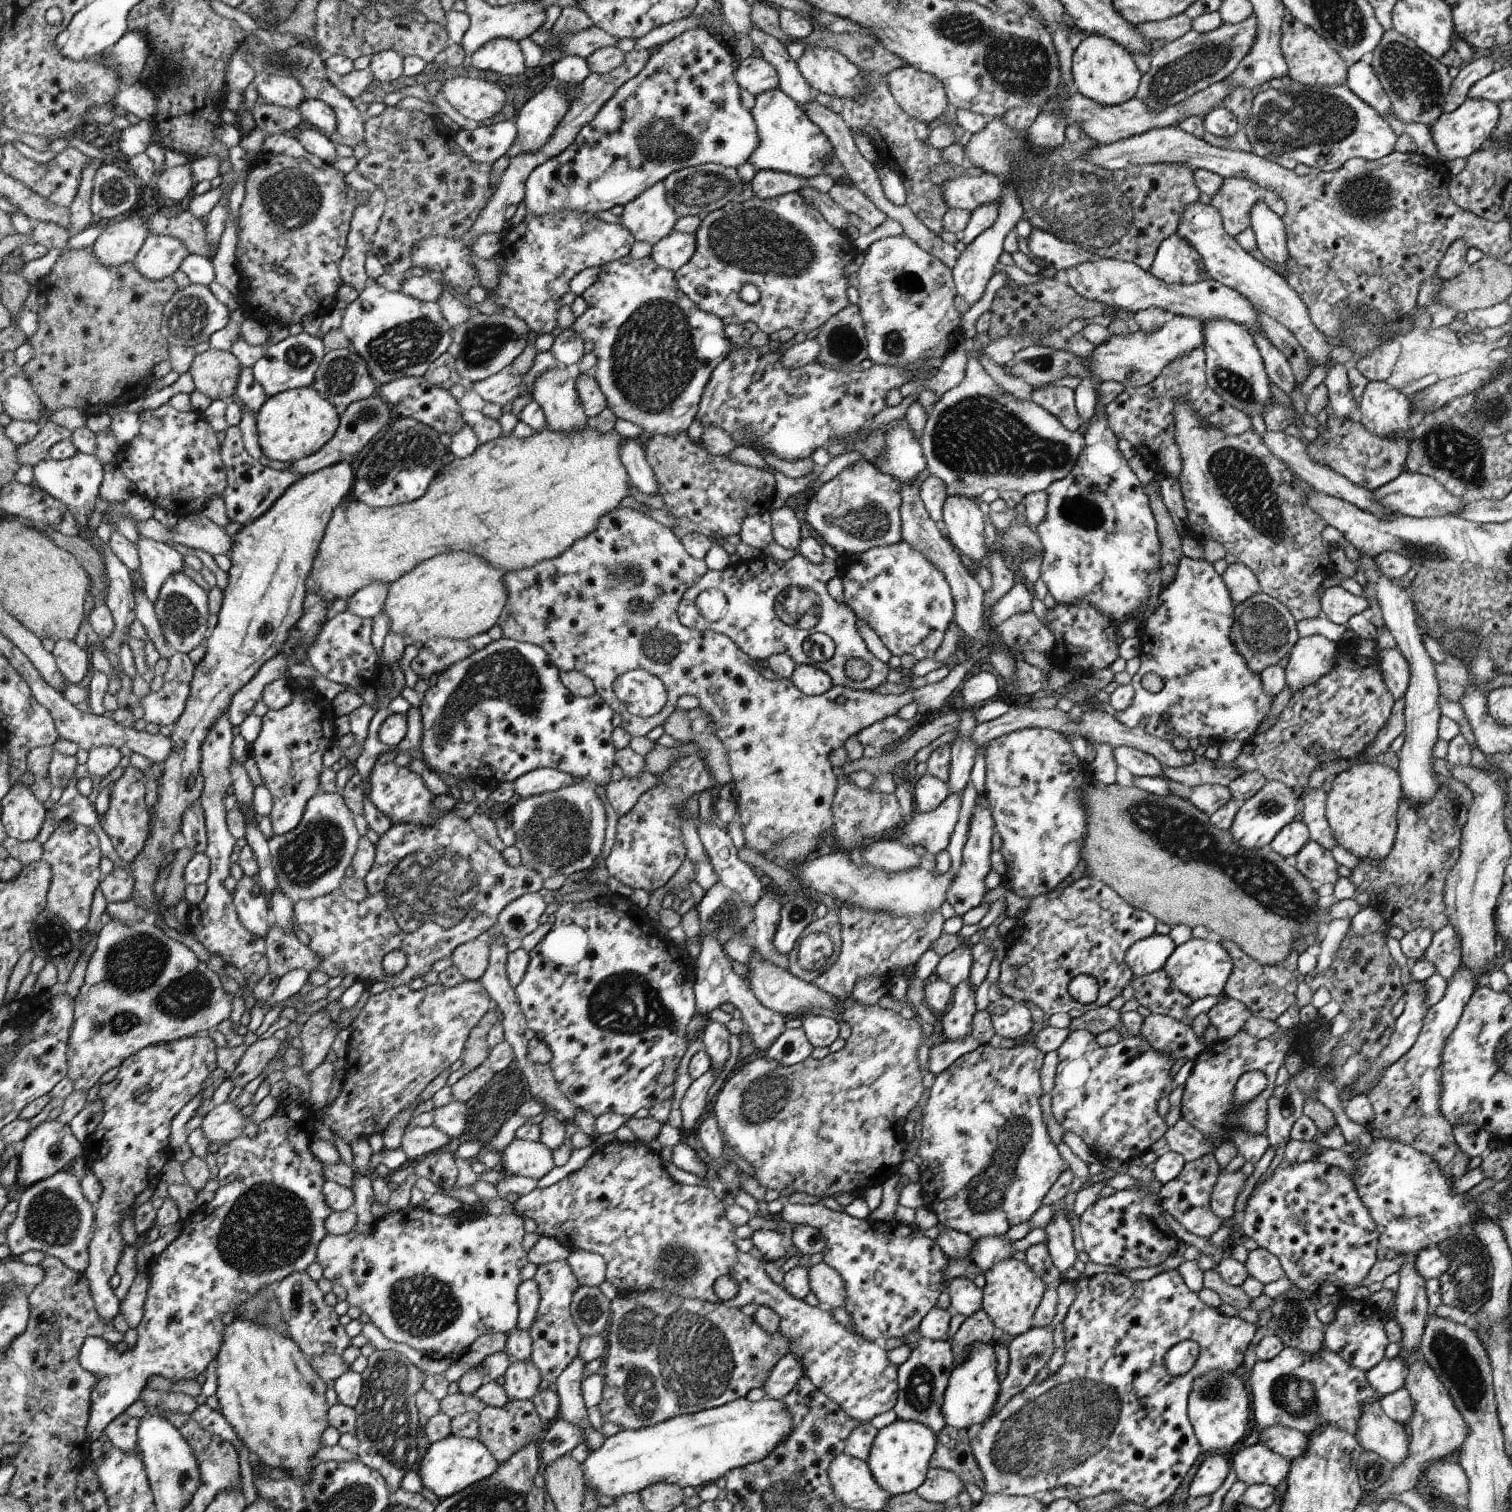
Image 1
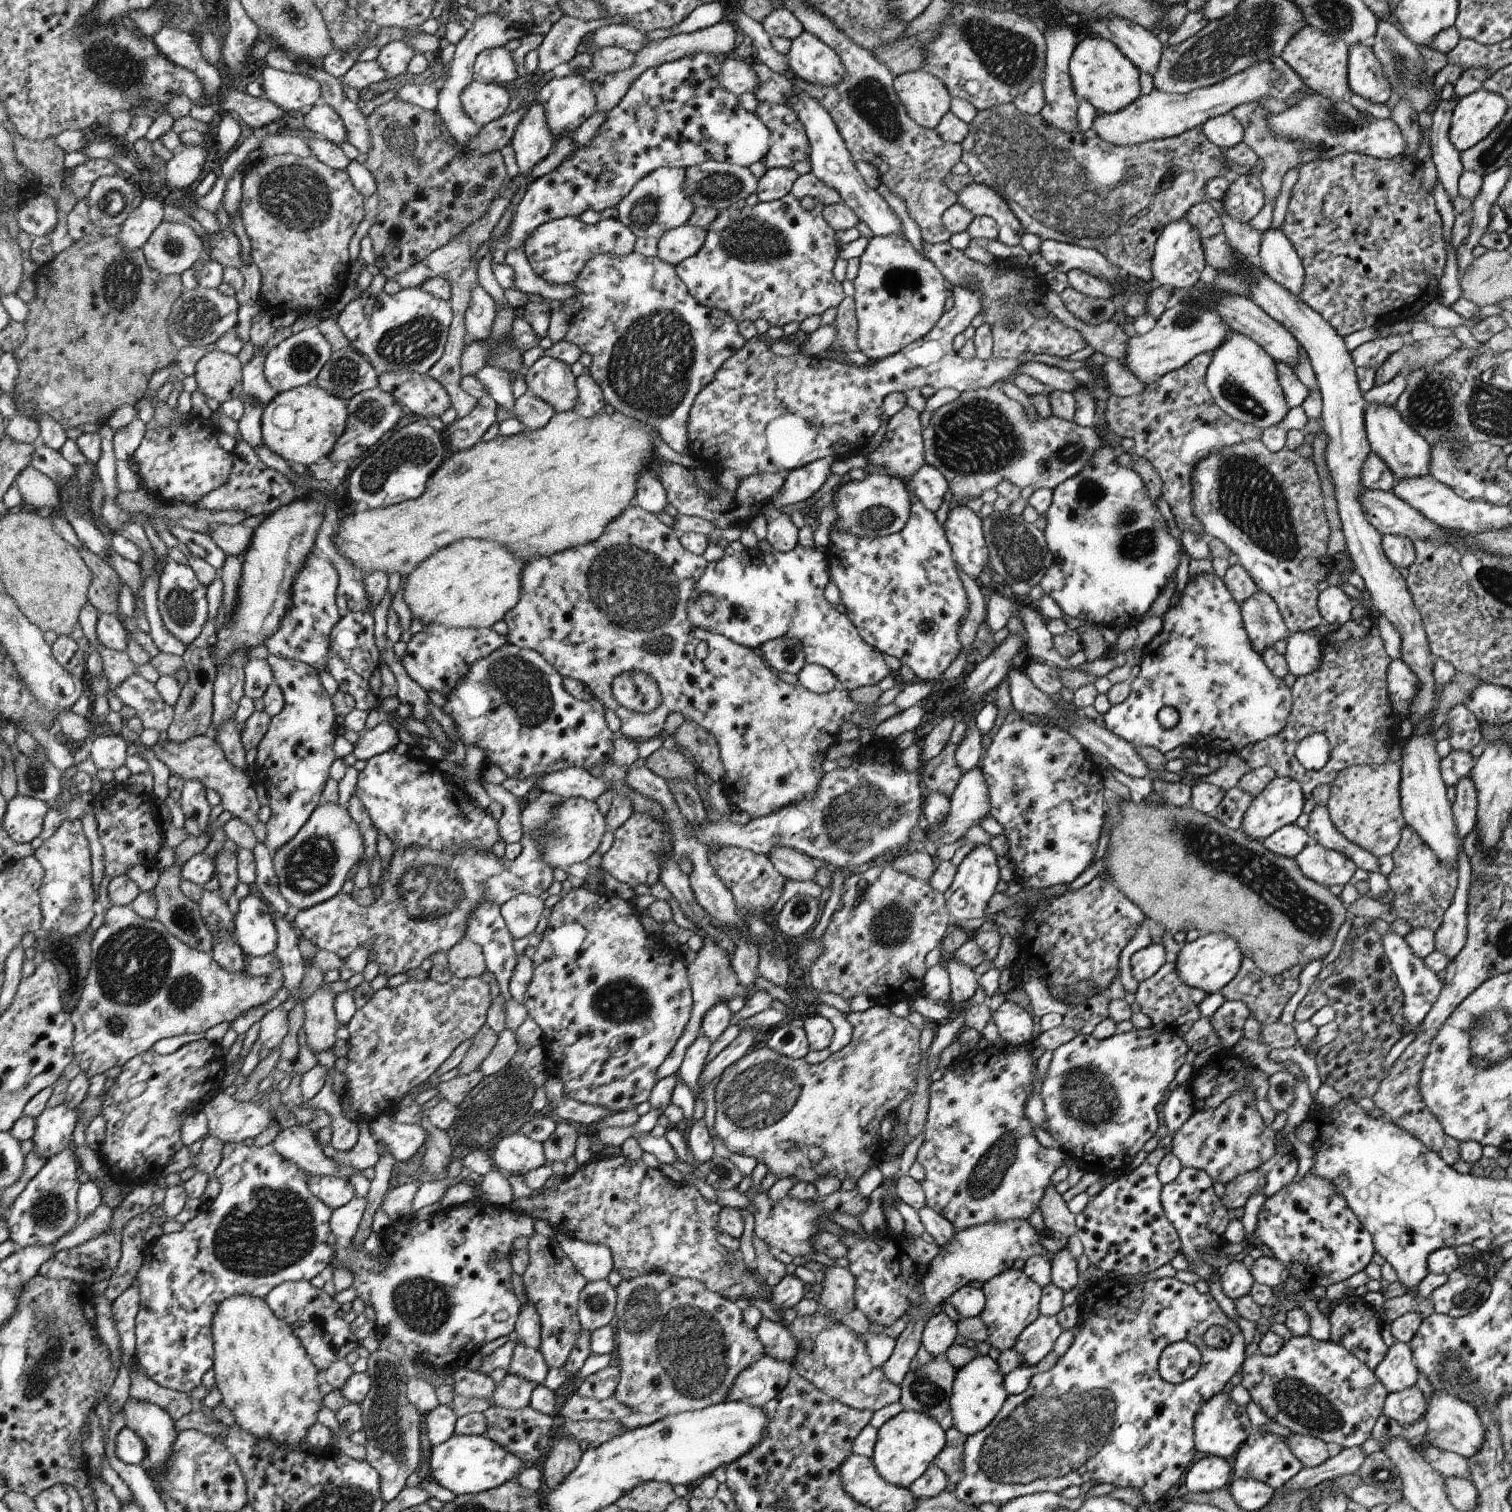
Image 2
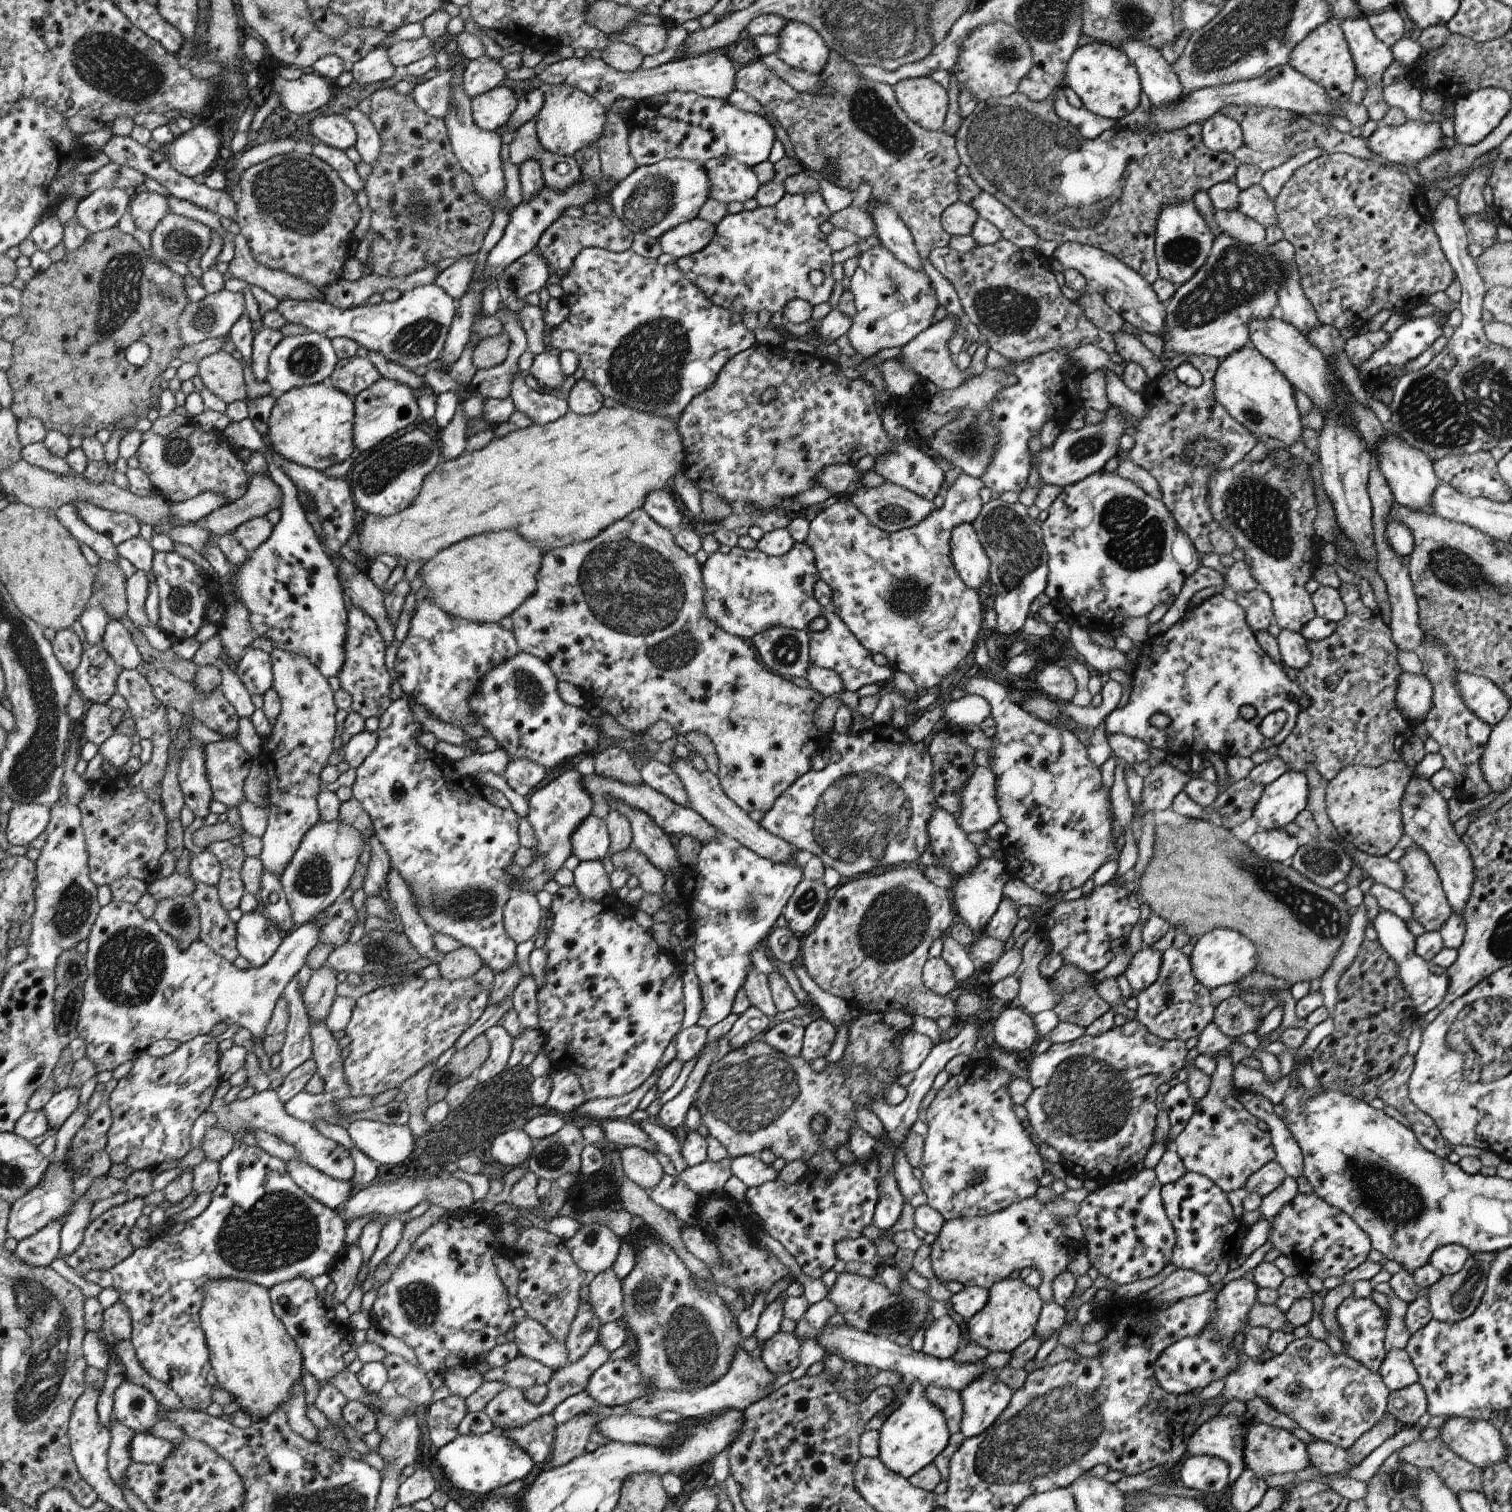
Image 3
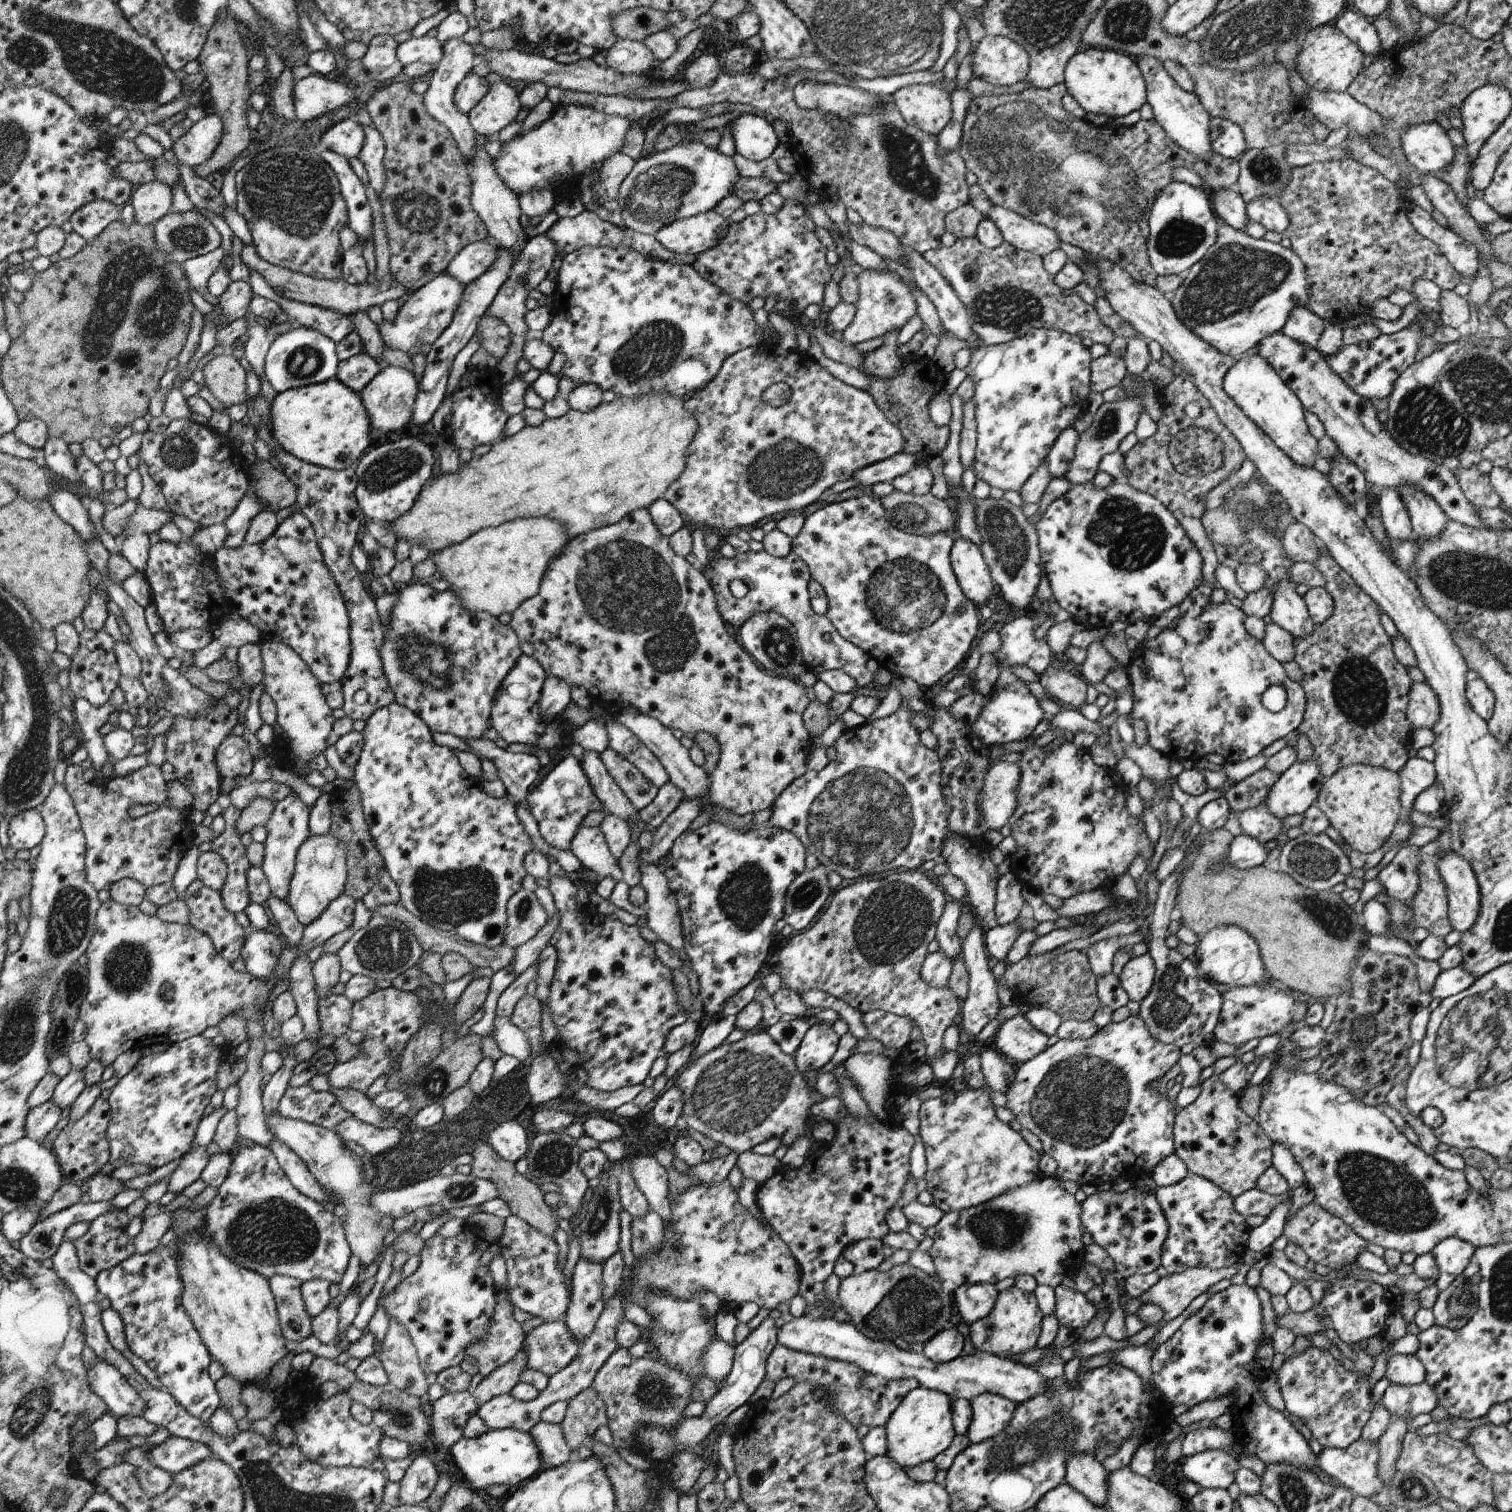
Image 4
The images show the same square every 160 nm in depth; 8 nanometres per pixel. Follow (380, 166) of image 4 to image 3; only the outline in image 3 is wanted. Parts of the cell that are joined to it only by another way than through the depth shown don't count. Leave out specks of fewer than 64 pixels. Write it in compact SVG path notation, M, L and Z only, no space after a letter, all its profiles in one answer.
M350 110L345 118L355 126L358 136L355 147L362 161L373 167L383 149L383 139L379 131L376 130L369 116L364 115L360 110Z

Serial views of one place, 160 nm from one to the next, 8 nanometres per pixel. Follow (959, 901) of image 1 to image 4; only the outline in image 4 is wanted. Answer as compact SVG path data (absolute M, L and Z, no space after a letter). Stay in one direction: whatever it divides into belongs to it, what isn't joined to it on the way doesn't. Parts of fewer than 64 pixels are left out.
M977 918L976 926L970 930L970 934L962 940L961 944L962 958L964 958L964 965L968 974L968 994L961 1002L958 1024L961 1031L965 1031L971 1037L976 1037L991 1020L998 1016L1002 1008L1000 994L998 994L998 982L996 982L996 978L994 978L993 972L988 966L984 931Z

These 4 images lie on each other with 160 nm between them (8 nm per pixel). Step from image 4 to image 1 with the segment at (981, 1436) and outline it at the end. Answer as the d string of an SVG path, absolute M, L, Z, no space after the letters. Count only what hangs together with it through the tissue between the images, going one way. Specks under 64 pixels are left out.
M979 1342L972 1346L972 1350L968 1351L968 1359L953 1367L943 1396L942 1414L945 1424L957 1429L968 1430L972 1424L982 1424L988 1420L994 1414L993 1408L1001 1387L997 1377L994 1342Z

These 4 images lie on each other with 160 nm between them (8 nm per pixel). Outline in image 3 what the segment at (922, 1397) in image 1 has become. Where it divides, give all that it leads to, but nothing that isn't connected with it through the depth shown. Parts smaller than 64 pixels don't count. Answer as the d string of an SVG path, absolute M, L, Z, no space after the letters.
M928 1386L925 1390L926 1398L942 1410L948 1431L951 1434L960 1432L960 1422L964 1414L960 1394L950 1388L938 1388L938 1386Z

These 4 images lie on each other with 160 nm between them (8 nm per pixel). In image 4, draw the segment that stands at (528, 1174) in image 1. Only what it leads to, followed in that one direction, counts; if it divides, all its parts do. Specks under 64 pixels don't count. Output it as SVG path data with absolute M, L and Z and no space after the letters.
M516 1121L498 1124L487 1137L488 1145L504 1160L516 1163L528 1150L528 1134Z

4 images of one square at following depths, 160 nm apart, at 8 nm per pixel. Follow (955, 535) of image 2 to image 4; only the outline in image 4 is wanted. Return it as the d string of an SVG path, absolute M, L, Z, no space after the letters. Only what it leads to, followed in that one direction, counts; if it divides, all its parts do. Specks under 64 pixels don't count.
M957 536L949 556L964 596L977 606L984 604L991 596L994 584L979 546L968 538Z

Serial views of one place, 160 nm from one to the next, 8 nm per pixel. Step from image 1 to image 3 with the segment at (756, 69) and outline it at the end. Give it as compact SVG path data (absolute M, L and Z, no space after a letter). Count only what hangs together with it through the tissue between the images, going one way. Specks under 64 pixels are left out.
M708 52L700 54L700 58L676 58L668 63L664 63L657 68L638 70L633 72L621 72L614 70L601 59L587 56L584 58L562 59L555 64L546 66L536 76L542 80L546 86L558 86L558 84L570 84L576 86L578 90L596 98L600 105L606 109L614 105L618 98L628 98L633 104L642 102L646 98L664 95L666 92L678 90L678 92L694 92L702 98L722 98L726 99L733 91L734 76L736 76L737 66L726 58L726 54Z

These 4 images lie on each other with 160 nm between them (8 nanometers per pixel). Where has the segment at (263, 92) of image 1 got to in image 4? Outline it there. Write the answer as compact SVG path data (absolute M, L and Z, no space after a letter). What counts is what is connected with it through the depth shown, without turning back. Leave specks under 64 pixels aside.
M310 74L308 78L296 82L292 98L297 120L304 122L348 106L354 98L359 98L361 102L361 94L353 91L350 85L318 74Z

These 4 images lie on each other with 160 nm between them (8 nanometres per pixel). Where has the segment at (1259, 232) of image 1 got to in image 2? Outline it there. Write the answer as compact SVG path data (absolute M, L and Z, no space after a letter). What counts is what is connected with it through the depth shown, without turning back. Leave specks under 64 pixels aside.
M1269 228L1262 233L1258 266L1272 281L1284 290L1300 296L1304 283L1305 271L1300 256L1292 242L1281 229Z

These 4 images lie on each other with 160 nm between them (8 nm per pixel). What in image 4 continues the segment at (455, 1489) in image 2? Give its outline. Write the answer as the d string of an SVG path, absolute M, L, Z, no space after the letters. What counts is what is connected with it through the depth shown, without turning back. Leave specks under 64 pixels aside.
M512 1428L490 1430L482 1436L470 1439L463 1437L450 1448L450 1452L455 1469L462 1472L470 1488L483 1493L485 1488L494 1484L508 1485L509 1488L518 1486L520 1482L536 1476L543 1460L534 1436L530 1432Z

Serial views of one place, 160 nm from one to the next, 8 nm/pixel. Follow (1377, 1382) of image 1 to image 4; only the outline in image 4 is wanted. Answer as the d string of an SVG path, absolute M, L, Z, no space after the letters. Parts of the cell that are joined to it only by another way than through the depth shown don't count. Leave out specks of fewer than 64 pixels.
M1394 1354L1387 1362L1385 1377L1391 1384L1411 1386L1425 1382L1426 1370L1415 1355Z

